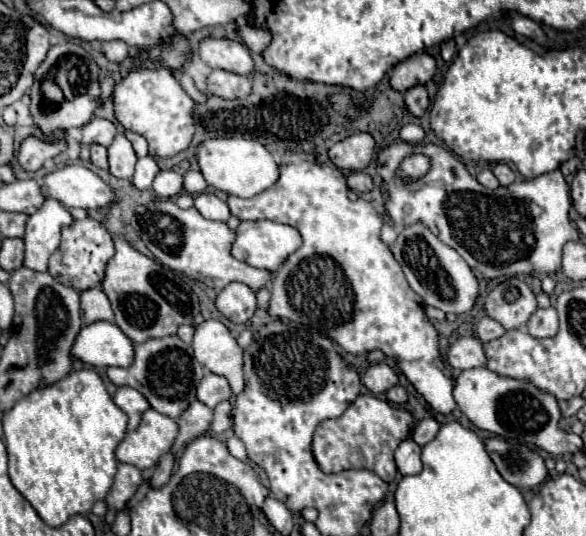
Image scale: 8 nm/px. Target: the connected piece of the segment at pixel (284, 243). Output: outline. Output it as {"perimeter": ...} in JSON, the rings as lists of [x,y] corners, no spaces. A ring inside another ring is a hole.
{"perimeter":[[[241,221],[235,229],[231,255],[273,273],[299,247],[301,237],[297,229],[289,225],[273,221]]]}

